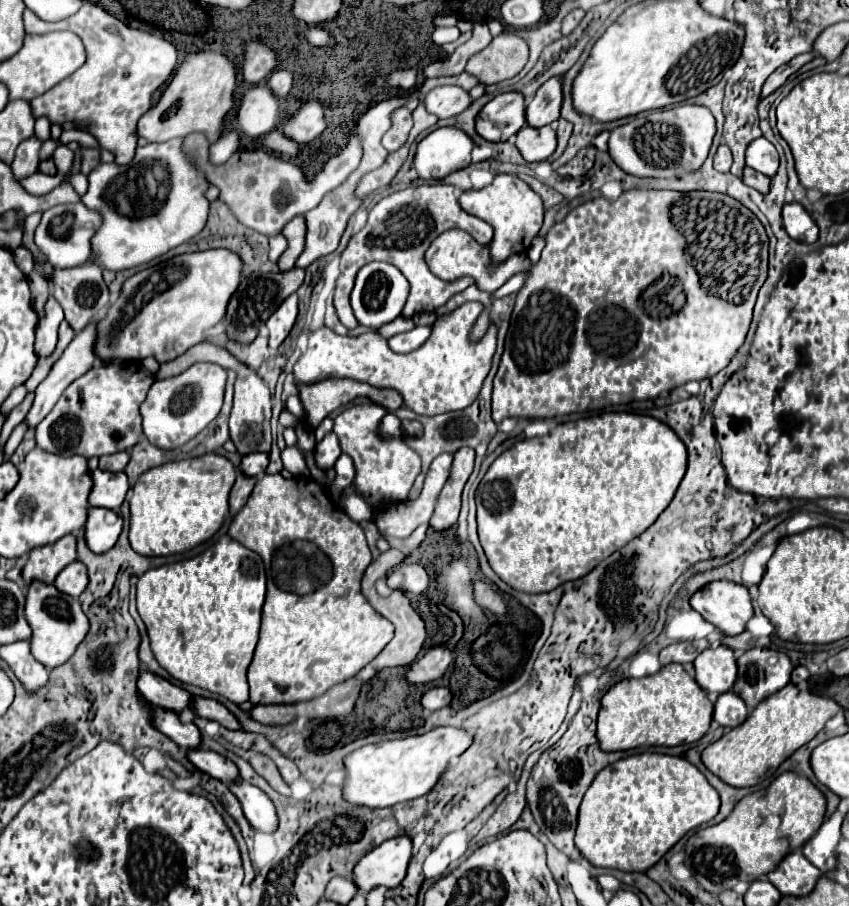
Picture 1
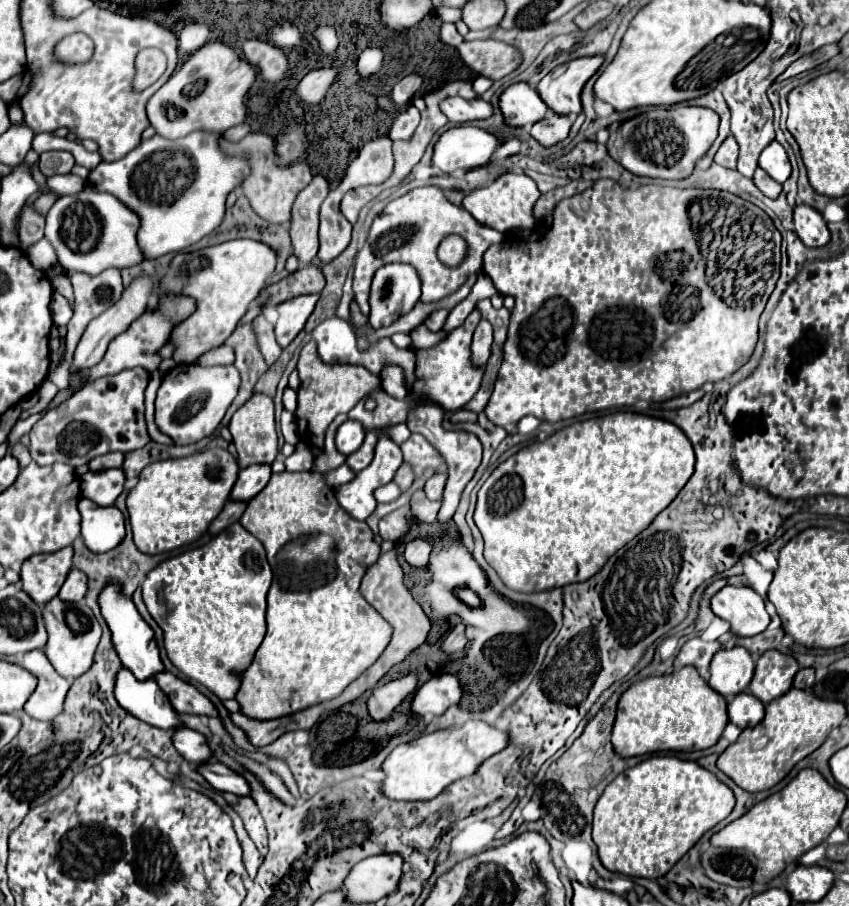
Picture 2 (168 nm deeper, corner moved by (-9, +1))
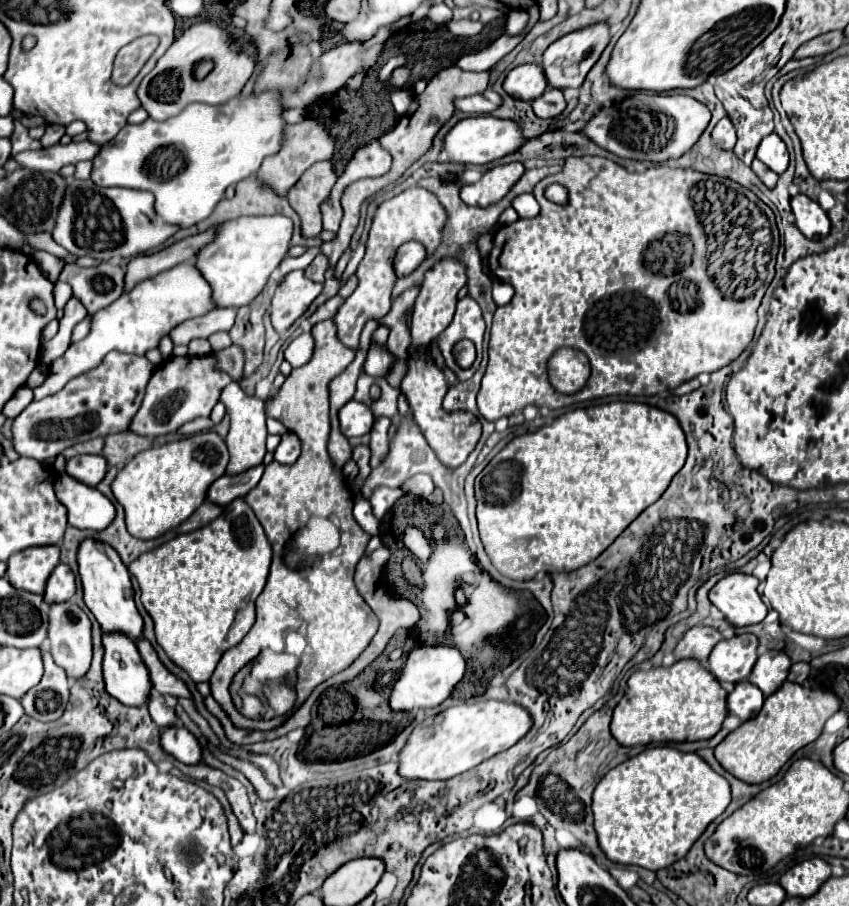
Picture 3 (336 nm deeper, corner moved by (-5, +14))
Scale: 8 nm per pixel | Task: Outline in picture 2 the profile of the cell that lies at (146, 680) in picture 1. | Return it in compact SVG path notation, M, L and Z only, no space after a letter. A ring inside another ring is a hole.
M112 579L104 585L104 589L98 595L98 605L100 605L100 613L112 633L112 643L116 647L116 653L118 653L122 665L128 667L136 675L136 679L148 679L148 677L154 677L156 673L164 671L164 665L162 665L160 653L158 653L158 645L154 639L154 631L140 617L132 597L122 593L122 587L118 581Z

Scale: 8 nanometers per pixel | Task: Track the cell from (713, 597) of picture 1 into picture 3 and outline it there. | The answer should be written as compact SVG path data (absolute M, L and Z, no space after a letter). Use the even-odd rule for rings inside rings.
M732 572L710 590L710 602L726 616L732 626L750 626L766 618L766 604L758 594L758 578Z

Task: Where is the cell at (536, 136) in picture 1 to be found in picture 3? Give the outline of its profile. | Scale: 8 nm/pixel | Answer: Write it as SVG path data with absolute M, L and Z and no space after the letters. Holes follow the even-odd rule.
M546 90L540 98L532 100L532 110L538 118L556 118L564 112L566 100L560 90Z

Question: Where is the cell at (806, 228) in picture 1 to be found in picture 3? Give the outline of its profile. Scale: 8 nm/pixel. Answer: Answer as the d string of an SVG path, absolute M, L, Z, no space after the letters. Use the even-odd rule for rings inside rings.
M804 194L792 198L792 212L796 216L796 226L810 240L820 240L830 232L830 220L820 204Z

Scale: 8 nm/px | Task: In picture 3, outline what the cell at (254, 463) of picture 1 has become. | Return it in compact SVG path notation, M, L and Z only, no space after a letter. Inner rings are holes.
M258 464L254 468L248 468L240 474L224 474L220 476L208 490L208 500L218 504L218 506L226 506L236 498L246 496L262 478L264 472L264 464Z

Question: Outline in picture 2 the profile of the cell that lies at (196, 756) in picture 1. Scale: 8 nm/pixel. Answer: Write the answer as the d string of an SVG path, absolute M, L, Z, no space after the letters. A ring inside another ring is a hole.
M184 725L176 727L176 731L172 731L172 743L176 751L180 751L180 755L192 765L212 759L212 751L208 749L204 735L194 729L188 729Z

